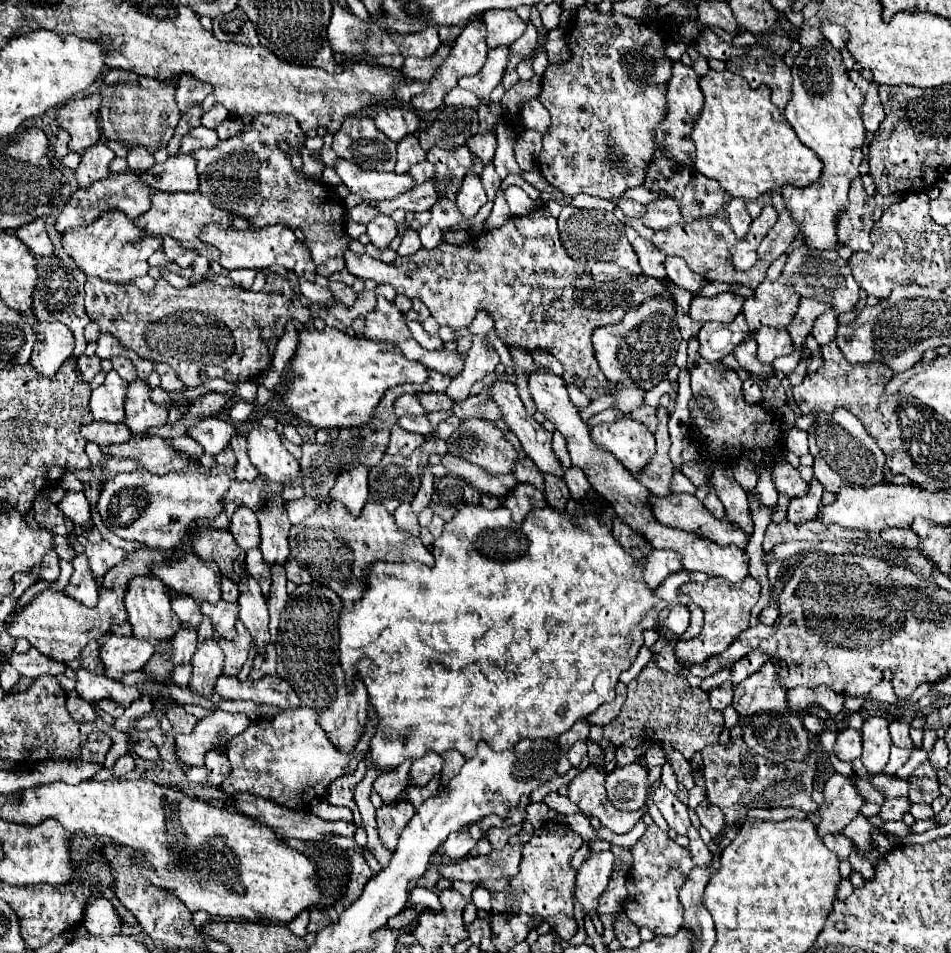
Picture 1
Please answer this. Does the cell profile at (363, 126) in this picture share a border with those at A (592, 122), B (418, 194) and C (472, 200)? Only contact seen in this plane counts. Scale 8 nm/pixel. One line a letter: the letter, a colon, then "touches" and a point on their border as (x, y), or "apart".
A: apart
B: apart
C: apart

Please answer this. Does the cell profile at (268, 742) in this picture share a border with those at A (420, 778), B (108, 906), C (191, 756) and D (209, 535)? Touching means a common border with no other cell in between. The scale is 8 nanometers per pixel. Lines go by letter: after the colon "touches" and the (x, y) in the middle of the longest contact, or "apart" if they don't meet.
A: apart
B: apart
C: touches (238, 734)
D: apart

